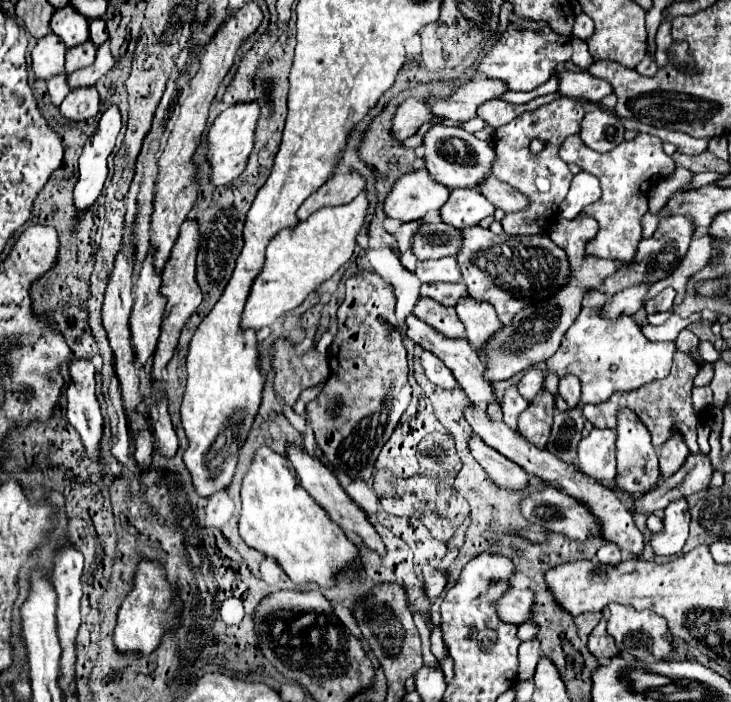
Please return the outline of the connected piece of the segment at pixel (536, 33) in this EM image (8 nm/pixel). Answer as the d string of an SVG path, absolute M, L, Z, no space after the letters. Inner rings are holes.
M516 18L508 24L506 32L490 46L488 54L476 64L476 72L492 78L502 80L508 90L534 90L552 76L552 72L564 66L566 60L572 56L572 44L568 36L560 36L548 28L546 22L532 22L524 18Z

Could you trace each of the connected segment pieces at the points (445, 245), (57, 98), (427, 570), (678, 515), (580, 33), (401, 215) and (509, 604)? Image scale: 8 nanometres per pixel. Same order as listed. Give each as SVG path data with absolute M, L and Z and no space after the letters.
M422 224L416 230L412 252L418 260L436 260L442 256L454 256L462 246L462 232L444 224Z
M62 72L60 76L52 76L48 80L48 92L52 96L52 104L60 106L62 100L64 100L64 96L70 92L70 88L68 88L68 74Z
M424 566L422 572L424 572L424 578L426 578L426 594L428 594L428 598L438 598L440 592L444 590L446 582L448 582L448 574L440 572L440 570L432 568L432 566Z
M686 498L672 502L666 508L666 516L662 522L664 522L664 528L660 532L652 532L650 546L656 556L674 556L684 548L688 538L690 512L688 512Z
M582 12L580 16L575 17L574 22L574 30L572 30L572 34L576 36L576 38L582 38L582 40L586 40L588 36L592 36L592 32L594 32L594 26L592 26L592 20Z
M426 170L400 176L384 200L384 214L400 222L424 218L428 212L440 212L448 200L448 188L432 180Z
M510 588L504 592L504 596L496 602L496 614L500 620L510 624L522 624L530 620L530 606L532 606L534 594L530 590L518 590Z

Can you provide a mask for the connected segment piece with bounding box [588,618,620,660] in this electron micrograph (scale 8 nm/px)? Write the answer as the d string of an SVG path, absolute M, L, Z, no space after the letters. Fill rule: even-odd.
M602 618L598 622L598 626L592 630L590 638L588 638L588 650L598 658L598 660L604 660L604 658L610 658L610 656L616 656L620 654L612 636L606 632L606 618Z

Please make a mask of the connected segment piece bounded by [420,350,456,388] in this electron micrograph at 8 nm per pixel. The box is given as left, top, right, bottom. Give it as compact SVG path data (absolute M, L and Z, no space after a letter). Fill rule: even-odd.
M424 350L420 356L420 362L422 362L422 368L424 368L430 382L434 382L440 388L456 388L456 380L452 376L452 372L444 366L442 360L432 356L432 352Z

